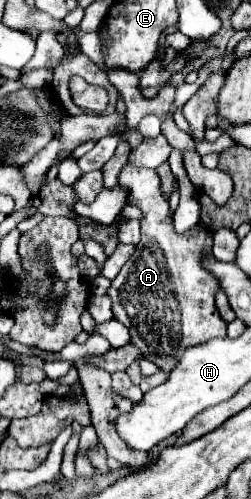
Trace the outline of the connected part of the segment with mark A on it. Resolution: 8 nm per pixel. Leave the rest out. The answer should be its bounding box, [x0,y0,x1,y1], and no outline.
[109,163,227,373]

